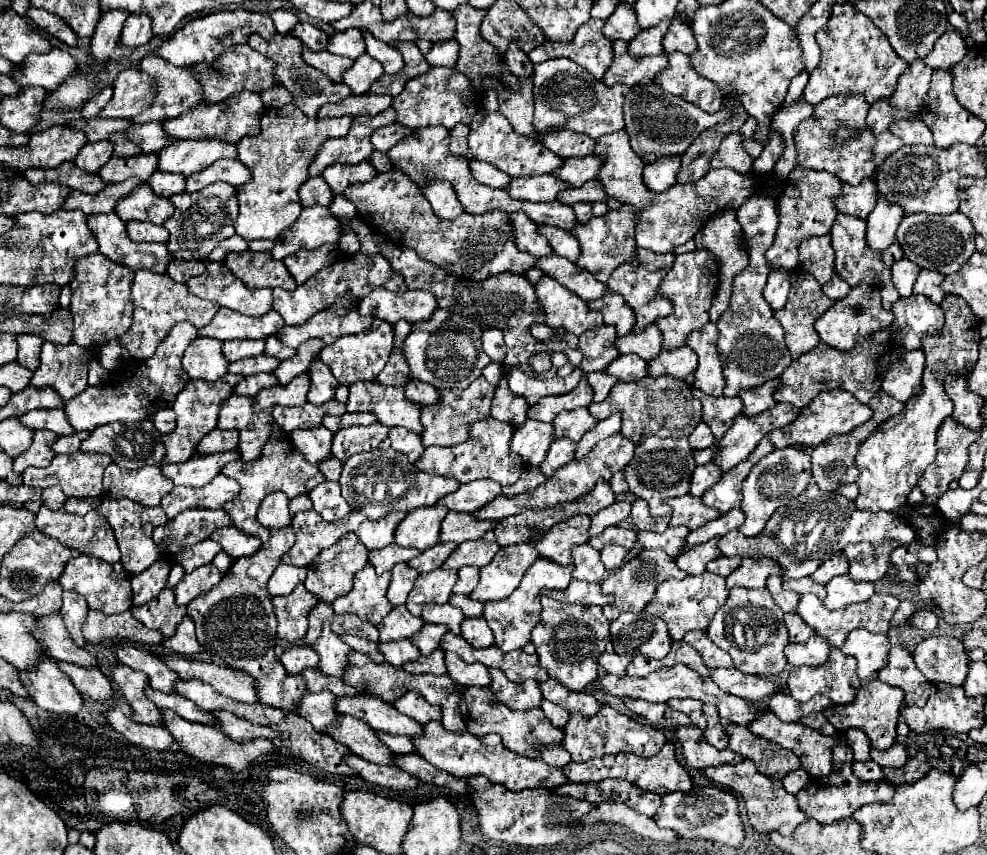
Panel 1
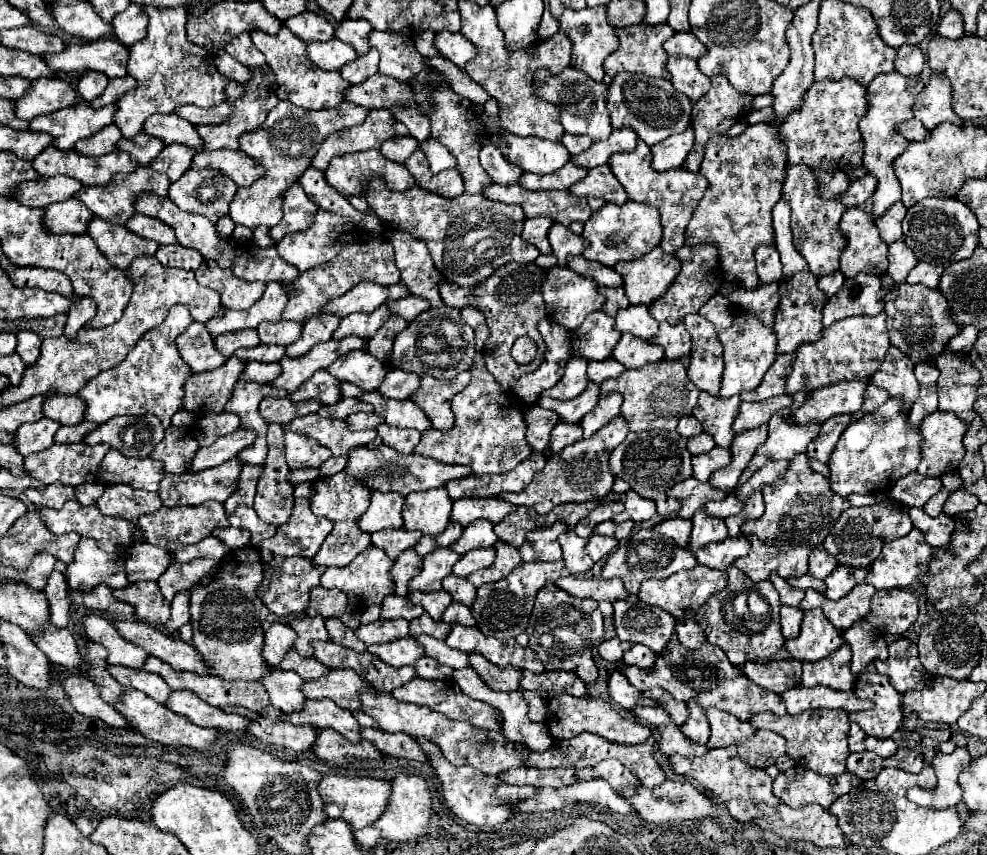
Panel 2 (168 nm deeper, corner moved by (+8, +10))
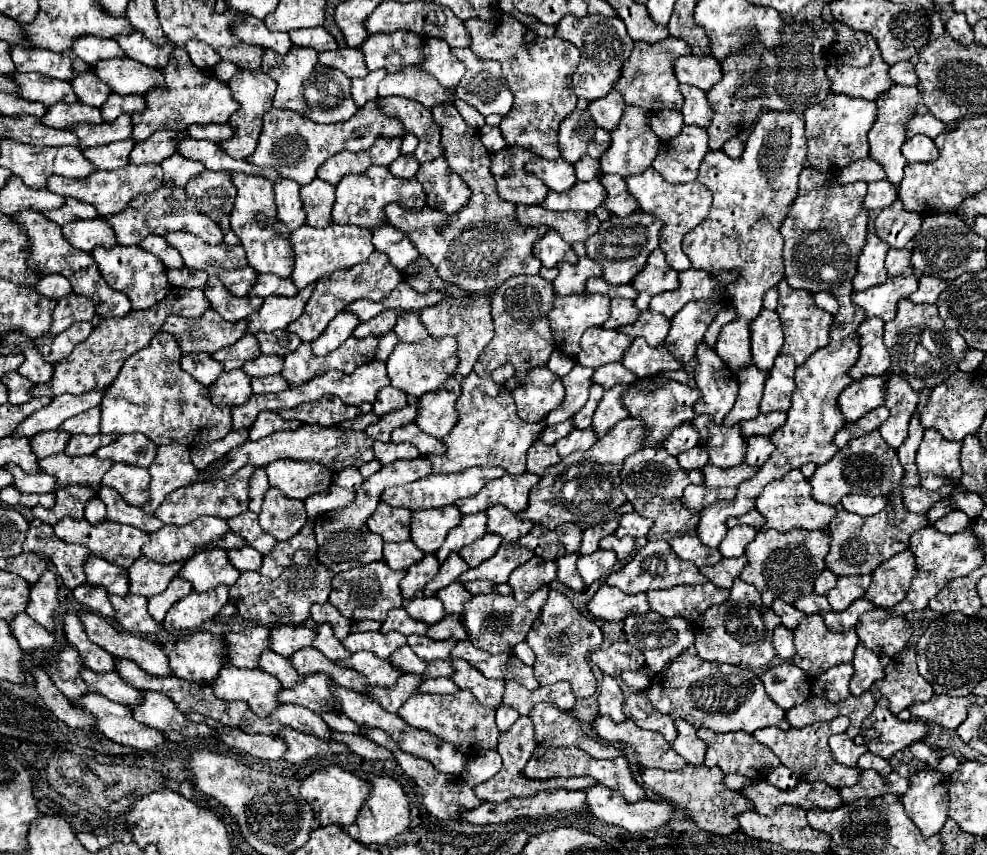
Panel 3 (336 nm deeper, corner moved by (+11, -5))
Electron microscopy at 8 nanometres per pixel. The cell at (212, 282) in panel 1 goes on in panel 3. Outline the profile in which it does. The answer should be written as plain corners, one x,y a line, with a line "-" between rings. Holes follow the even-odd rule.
219,282
213,286
205,286
205,298
209,300
211,308
217,310
227,322
239,322
257,312
263,304
263,298
237,298
229,290
225,290

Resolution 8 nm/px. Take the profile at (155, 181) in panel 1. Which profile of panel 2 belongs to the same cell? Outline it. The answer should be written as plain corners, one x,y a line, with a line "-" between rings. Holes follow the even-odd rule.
172,143
160,151
160,155
152,161
150,167
158,173
166,173
170,181
178,181
178,177
182,177
184,171
192,165
194,155
196,155
196,149
180,143

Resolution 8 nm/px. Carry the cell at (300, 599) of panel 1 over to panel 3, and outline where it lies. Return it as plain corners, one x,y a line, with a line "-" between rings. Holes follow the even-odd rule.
297,552
293,566
287,568
279,578
271,580
261,576
259,572
245,572
229,588
229,596
239,598
239,616
253,620
257,624
265,624
265,626
303,624
309,618
309,604
313,604
313,600
319,600
321,604
327,602
331,592
331,580
333,580
333,574
327,568
321,568
315,556
309,556
307,552
-
307,570
313,572
313,580
305,576

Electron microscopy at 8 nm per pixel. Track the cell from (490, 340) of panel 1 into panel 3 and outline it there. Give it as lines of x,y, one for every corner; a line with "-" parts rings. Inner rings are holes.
439,104
431,110
431,114
441,130
443,158
447,160
449,168
453,168
453,172
459,174
469,186
471,198
455,214
435,212
433,208
407,210
393,202
383,208
387,222
409,236
419,254
429,258
437,268
441,280
461,288
471,296
487,294
511,276
537,274
541,262
531,254
531,248
533,242
547,232
547,228
523,228
515,220
515,204
509,204
497,196
495,180
489,174
489,152
481,144
479,130
467,126
453,104

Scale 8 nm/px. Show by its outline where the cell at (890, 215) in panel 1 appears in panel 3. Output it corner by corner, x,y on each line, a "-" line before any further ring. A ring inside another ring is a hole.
893,84
889,90
881,92
875,100
877,108
879,108
879,114
877,114
877,120
875,120
873,128
869,130
869,156
881,164
881,168
885,170
885,180
891,182
895,188
899,188
903,168
907,164
905,156
901,154
901,144
905,142
905,126
915,116
919,96
921,96
921,90
917,86
897,86
897,84

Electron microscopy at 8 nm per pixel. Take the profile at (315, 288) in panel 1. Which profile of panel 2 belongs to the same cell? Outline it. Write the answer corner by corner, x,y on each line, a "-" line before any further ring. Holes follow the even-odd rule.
366,235
360,241
344,245
344,249
332,261
304,271
296,281
290,283
294,287
294,293
290,295
290,301
282,313
282,319
292,319
292,321
302,323
312,315
318,315
320,309
330,299
344,295
346,291
350,291
360,281
372,281
372,283
386,285
386,287
400,283
400,271
396,269
396,263
394,263
392,245
386,239

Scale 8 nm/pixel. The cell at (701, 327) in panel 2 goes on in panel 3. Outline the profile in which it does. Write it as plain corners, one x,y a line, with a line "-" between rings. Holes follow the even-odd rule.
707,342
697,344
695,382
701,398
693,406
697,414
709,414
715,424
723,424
725,414
735,404
737,382
727,364

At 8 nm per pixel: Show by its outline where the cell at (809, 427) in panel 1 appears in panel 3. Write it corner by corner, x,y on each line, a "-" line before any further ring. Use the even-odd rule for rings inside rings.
887,374
867,376
865,380
853,382
843,390
843,394
839,396
837,402
839,402
839,410
845,416
847,424
857,422
869,410
883,406
885,380
887,380

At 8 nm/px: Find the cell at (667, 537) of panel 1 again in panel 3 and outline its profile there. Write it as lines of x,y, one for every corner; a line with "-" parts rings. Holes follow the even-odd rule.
685,534
685,536
675,536
669,540
669,546
673,548
673,552
681,558
681,560
689,560
697,566
703,564
717,564
723,556
719,554
719,550
715,548
705,548
701,544
701,540
697,540
697,536

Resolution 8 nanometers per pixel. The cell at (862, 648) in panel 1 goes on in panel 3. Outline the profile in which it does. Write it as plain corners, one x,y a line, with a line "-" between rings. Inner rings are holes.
857,644
855,648
855,656
853,656
853,668
855,674
851,678
851,694
853,696
861,696
863,692
867,692
871,688
873,682
881,680
883,674
883,666
879,662
879,658
875,656
875,652
871,652
865,644

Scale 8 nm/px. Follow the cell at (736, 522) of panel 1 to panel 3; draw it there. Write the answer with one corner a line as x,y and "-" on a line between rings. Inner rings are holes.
751,510
751,512
747,512
747,514
743,514
743,516
737,516
737,518
731,520
731,524
749,524
749,526
753,526
753,528
761,528
763,522
765,522
765,520
763,520
763,516
761,516
757,510

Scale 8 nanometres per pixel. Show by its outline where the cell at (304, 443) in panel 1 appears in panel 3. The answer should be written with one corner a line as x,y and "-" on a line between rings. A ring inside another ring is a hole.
277,460
267,466
269,484
277,486
285,496
305,500
311,494
325,492
331,486
333,472
317,462

